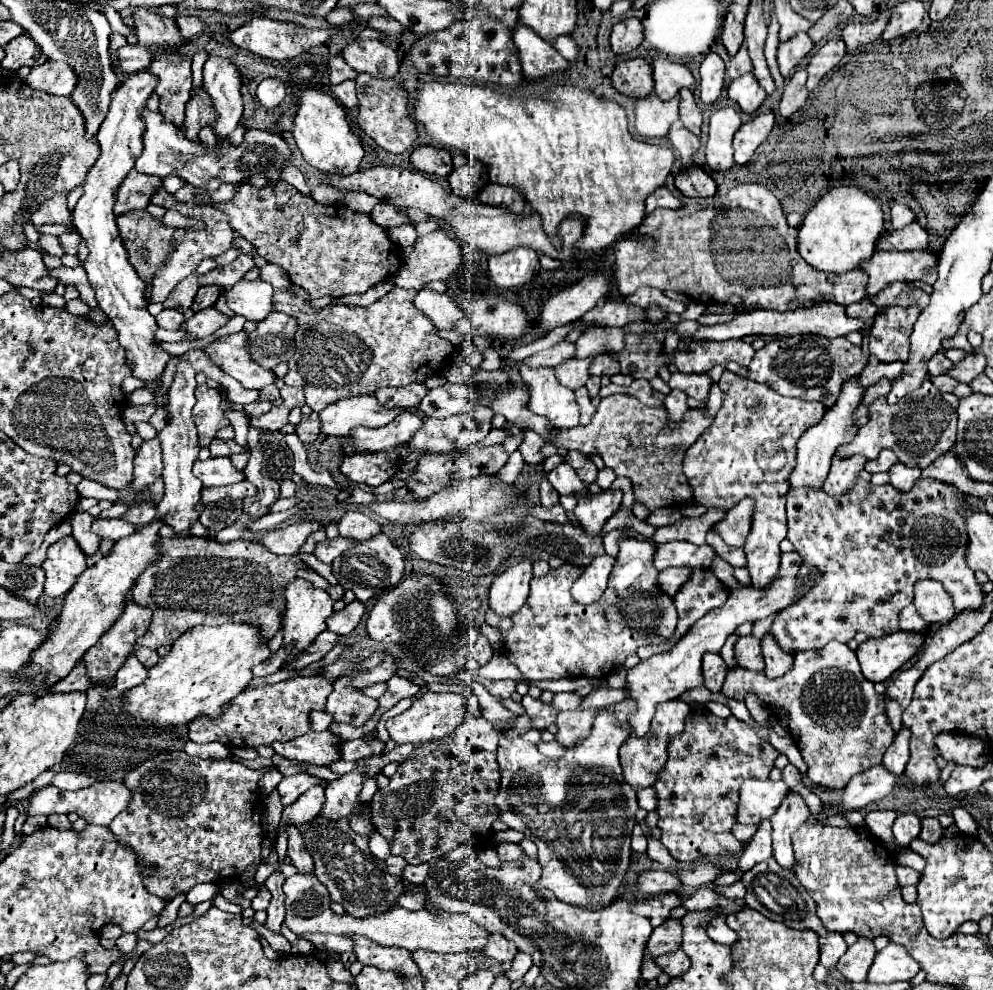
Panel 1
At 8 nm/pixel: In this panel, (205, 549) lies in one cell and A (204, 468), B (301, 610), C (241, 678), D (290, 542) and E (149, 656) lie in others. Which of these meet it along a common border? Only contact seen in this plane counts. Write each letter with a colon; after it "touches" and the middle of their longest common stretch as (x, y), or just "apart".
A: apart
B: touches (285, 594)
C: touches (221, 624)
D: touches (276, 553)
E: touches (147, 647)

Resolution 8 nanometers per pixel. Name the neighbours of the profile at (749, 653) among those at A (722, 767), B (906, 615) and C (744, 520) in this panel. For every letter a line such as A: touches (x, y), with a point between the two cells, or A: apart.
A: apart
B: apart
C: apart

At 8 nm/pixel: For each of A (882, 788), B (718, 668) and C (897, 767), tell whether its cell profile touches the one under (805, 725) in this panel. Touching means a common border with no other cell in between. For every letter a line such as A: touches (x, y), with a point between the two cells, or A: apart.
A: touches (861, 771)
B: touches (724, 680)
C: touches (888, 747)

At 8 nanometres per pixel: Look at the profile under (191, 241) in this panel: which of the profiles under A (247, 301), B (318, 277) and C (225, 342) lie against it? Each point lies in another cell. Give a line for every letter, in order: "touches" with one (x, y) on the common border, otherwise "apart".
A: apart
B: touches (225, 215)
C: apart

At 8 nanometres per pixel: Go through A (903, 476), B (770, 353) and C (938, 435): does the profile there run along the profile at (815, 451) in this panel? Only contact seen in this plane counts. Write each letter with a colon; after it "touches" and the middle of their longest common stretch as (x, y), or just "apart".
A: apart
B: touches (842, 388)
C: touches (848, 441)

